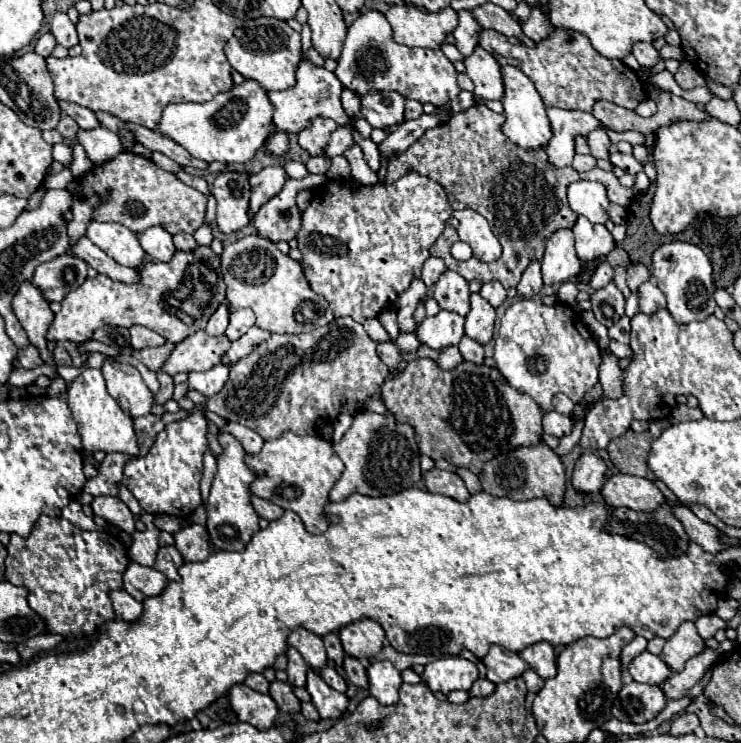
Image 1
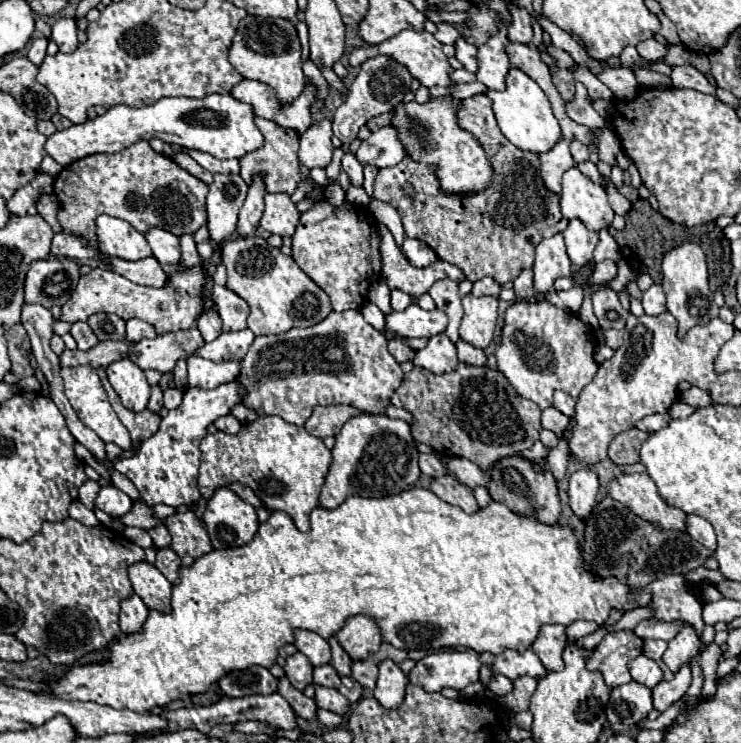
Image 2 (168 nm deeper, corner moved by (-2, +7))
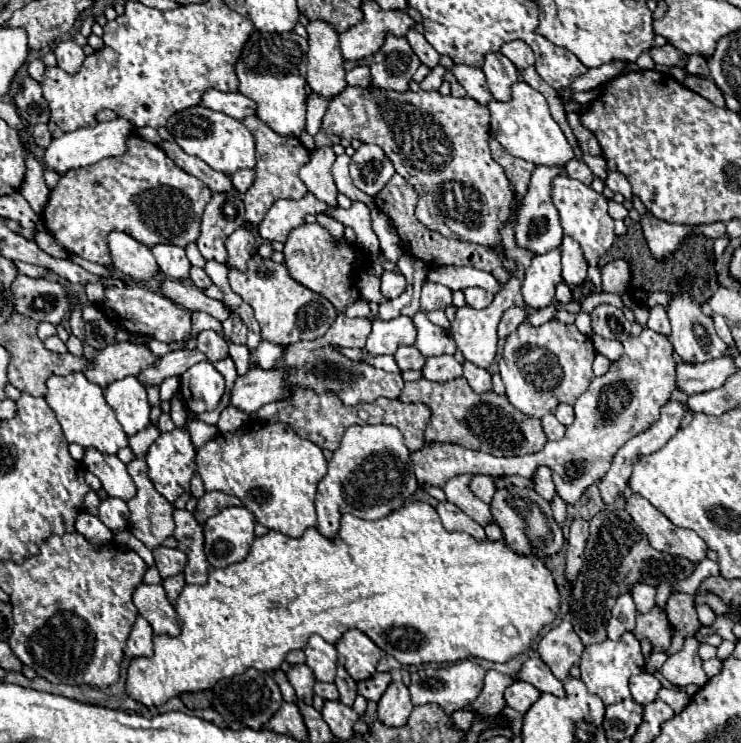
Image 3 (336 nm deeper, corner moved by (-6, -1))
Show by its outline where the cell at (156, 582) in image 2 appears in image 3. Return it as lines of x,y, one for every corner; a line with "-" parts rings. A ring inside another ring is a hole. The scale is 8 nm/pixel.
140,584
134,590
134,604
138,612
150,622
156,634
180,634
180,622
174,606
168,602
162,584

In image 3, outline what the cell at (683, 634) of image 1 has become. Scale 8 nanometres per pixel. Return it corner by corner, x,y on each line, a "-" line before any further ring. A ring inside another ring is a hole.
688,636
684,640
684,646
680,652
668,656
668,660
662,666
662,674
672,684
684,686
684,684
696,684
704,686
708,682
704,670
702,670
702,658
698,656
700,642
694,636

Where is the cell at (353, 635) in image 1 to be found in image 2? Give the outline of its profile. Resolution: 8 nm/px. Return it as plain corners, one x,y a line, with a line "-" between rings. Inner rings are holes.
370,616
348,618
344,628
336,634
336,640
352,660
366,660
370,654
378,652
382,644
380,628

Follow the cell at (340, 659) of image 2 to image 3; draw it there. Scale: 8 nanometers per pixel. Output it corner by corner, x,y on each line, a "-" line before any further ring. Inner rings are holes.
338,664
338,672
336,672
336,680
334,684
338,686
340,690
340,700
346,704
346,706
352,706
354,698
356,698
356,682
350,678
350,674
346,672
346,668
342,664

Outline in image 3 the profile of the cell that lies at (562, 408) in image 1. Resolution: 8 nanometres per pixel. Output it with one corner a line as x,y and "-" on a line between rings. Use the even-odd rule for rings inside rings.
560,404
558,410
556,410
556,418
564,424
564,426
570,426
574,422
574,408
570,404

